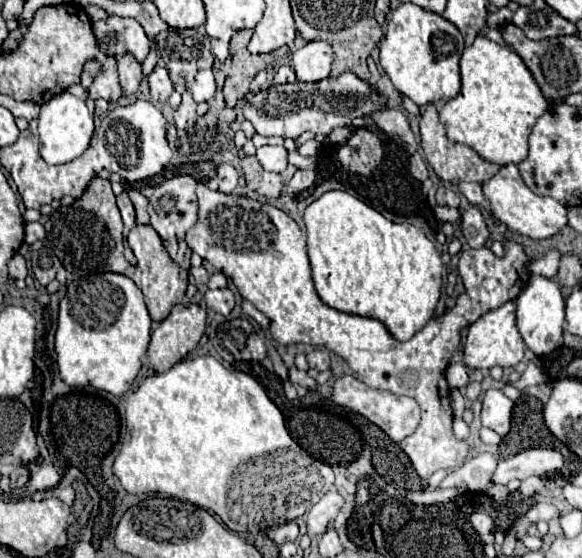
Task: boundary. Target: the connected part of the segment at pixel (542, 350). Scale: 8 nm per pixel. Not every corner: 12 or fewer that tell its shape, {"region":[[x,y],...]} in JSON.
{"region":[[532,275],[516,299],[518,331],[538,357],[562,345],[564,297]]}

